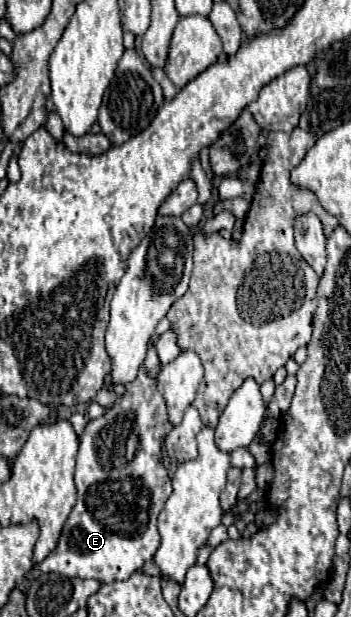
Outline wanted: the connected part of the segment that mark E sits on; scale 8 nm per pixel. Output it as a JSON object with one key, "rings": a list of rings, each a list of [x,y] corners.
{"rings":[[[143,368],[125,388],[127,394],[105,416],[91,420],[81,434],[75,466],[77,504],[63,526],[55,552],[29,571],[27,583],[50,572],[95,578],[101,584],[117,582],[129,578],[157,552],[161,542],[157,516],[171,494],[171,480],[161,462],[161,438],[173,426],[167,420],[157,380],[149,378]]]}

